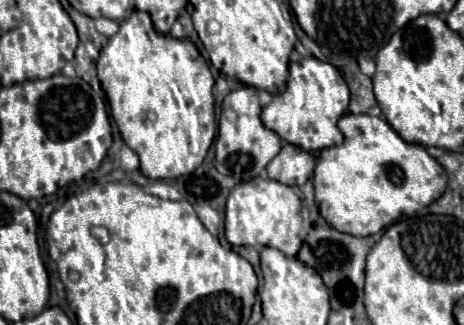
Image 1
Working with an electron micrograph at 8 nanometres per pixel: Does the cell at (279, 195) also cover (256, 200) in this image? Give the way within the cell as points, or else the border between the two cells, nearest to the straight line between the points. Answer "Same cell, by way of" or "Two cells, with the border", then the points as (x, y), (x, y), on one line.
Same cell, by way of (262, 196)

